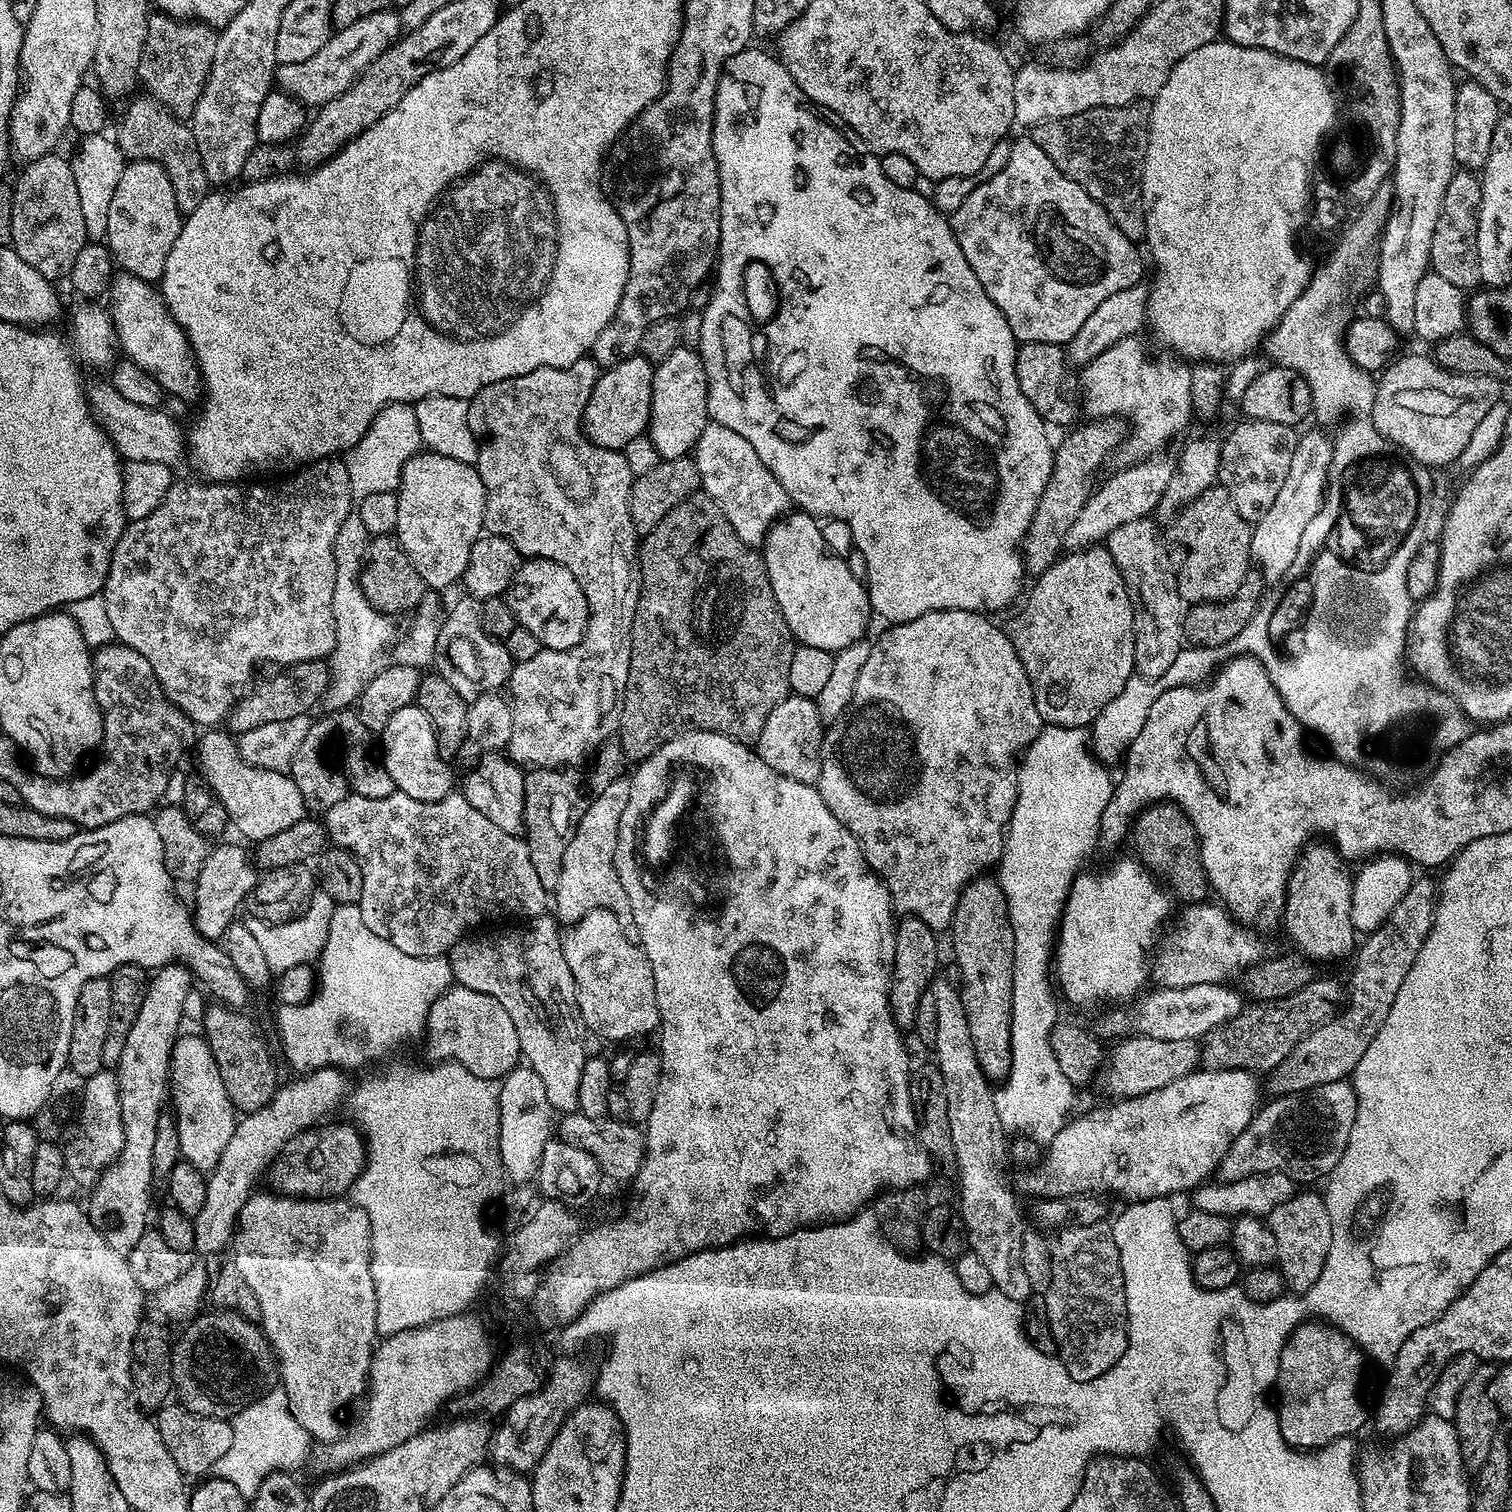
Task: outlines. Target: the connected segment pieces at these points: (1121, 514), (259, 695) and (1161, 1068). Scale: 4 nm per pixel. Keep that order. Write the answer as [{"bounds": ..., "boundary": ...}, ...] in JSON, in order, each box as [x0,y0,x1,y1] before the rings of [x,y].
[{"bounds":[1064,454,1174,549],"boundary":[[[1153,454],[1137,459],[1137,464],[1124,468],[1116,473],[1106,484],[1097,487],[1088,497],[1086,506],[1082,508],[1082,514],[1074,518],[1074,526],[1064,539],[1069,549],[1091,548],[1107,541],[1110,533],[1118,530],[1126,522],[1143,520],[1155,513],[1162,494],[1166,494],[1166,486],[1170,486],[1170,478],[1174,471],[1174,460],[1168,454]]]},{"bounds":[226,660,330,734],"boundary":[[[307,660],[301,664],[287,665],[277,676],[272,676],[269,680],[257,679],[255,683],[249,687],[247,693],[241,696],[232,713],[226,721],[227,727],[233,733],[239,734],[246,730],[254,730],[254,726],[266,726],[266,722],[282,722],[286,718],[298,718],[299,716],[307,716],[313,710],[312,707],[319,705],[324,699],[326,690],[328,689],[328,681],[330,679],[330,668],[324,660]]]},{"bounds":[1098,1035,1201,1098],"boundary":[[[1129,1035],[1121,1039],[1116,1049],[1107,1053],[1106,1059],[1098,1073],[1098,1084],[1104,1087],[1108,1098],[1127,1098],[1150,1094],[1178,1082],[1178,1078],[1197,1071],[1201,1067],[1201,1045],[1195,1040],[1167,1040],[1149,1036]]]}]

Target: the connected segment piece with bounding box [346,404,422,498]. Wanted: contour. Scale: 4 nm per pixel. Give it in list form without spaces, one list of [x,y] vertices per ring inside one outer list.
[[[387,404],[376,415],[363,438],[346,453],[353,497],[359,498],[377,491],[376,472],[372,468],[388,468],[384,472],[385,478],[392,482],[399,481],[401,468],[421,448],[415,407],[411,404]]]

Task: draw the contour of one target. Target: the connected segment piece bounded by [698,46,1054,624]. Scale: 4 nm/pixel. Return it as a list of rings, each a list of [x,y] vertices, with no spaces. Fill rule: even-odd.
[[[749,46],[744,51],[734,54],[734,58],[730,58],[726,62],[724,72],[720,75],[720,81],[716,87],[716,109],[712,119],[712,145],[718,166],[718,178],[720,179],[720,251],[718,263],[714,268],[716,285],[711,285],[708,304],[700,312],[702,334],[698,349],[702,362],[706,366],[708,415],[711,423],[726,426],[726,430],[734,430],[734,434],[742,434],[742,438],[746,438],[746,442],[750,442],[750,446],[754,446],[754,454],[758,454],[758,458],[762,458],[762,466],[766,466],[766,470],[770,470],[770,474],[774,474],[774,478],[778,478],[778,482],[782,482],[782,490],[788,492],[789,501],[797,509],[817,518],[833,516],[834,519],[841,520],[848,527],[848,532],[852,535],[852,540],[856,543],[861,558],[864,559],[865,573],[863,572],[863,575],[866,577],[868,600],[872,604],[873,613],[877,617],[880,615],[882,619],[888,620],[884,622],[892,624],[910,622],[922,614],[943,608],[996,614],[992,612],[1006,607],[1016,595],[1018,595],[1017,597],[1021,595],[1022,589],[1025,587],[1026,569],[1024,553],[1020,547],[1024,543],[1024,535],[1028,532],[1030,522],[1034,518],[1034,510],[1046,490],[1046,482],[1050,482],[1054,448],[1051,443],[1048,445],[1049,429],[1044,420],[1034,410],[1034,406],[1030,406],[1030,402],[1026,402],[1026,394],[1022,394],[1022,386],[1018,386],[1018,374],[1016,373],[1018,341],[1016,335],[1010,330],[1010,322],[1006,322],[1006,318],[1002,318],[1002,310],[998,310],[998,306],[994,306],[994,302],[990,302],[986,290],[982,290],[982,282],[978,282],[974,270],[970,270],[970,262],[966,262],[966,254],[962,254],[962,246],[958,246],[952,233],[949,217],[938,211],[933,206],[931,199],[925,193],[923,196],[920,190],[894,186],[894,182],[890,182],[890,178],[886,178],[886,174],[882,174],[880,156],[868,150],[862,151],[860,137],[849,132],[835,119],[825,115],[819,107],[814,106],[812,101],[802,94],[802,90],[794,82],[794,78],[790,78],[786,66],[780,63],[773,53],[771,56],[768,52],[759,52],[755,46]],[[751,264],[761,264],[762,267],[768,268],[773,282],[776,283],[776,298],[772,302],[776,309],[773,312],[760,315],[752,310],[752,300],[748,297],[747,286],[744,285],[744,271]]]

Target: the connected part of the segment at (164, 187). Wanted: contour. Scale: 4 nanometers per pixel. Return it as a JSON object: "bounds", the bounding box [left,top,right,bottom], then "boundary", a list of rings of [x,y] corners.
{"bounds":[106,160,182,282],"boundary":[[[134,160],[125,163],[118,186],[110,201],[109,218],[107,219],[108,235],[106,243],[112,252],[112,259],[123,271],[134,274],[149,282],[159,282],[164,277],[166,258],[170,258],[170,246],[174,246],[174,238],[178,238],[182,214],[178,210],[178,202],[174,198],[174,186],[170,186],[170,178],[166,170],[153,160]]]}

